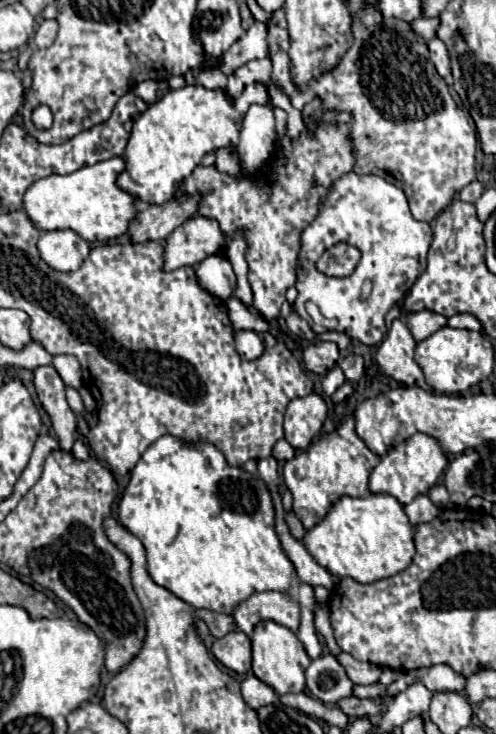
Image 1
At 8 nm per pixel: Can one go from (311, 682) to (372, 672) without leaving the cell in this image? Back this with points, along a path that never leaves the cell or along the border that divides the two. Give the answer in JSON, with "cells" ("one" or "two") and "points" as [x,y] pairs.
{"cells":"two","points":[[336,657],[336,660],[344,667],[348,678],[351,678],[355,685]]}

